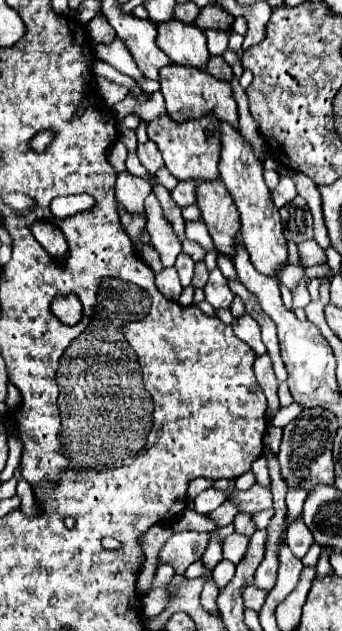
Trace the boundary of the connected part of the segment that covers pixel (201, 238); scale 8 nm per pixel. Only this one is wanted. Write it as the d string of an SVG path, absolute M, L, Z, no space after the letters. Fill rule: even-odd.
M200 220L198 222L186 222L186 238L198 242L204 250L212 250L214 248L212 238L210 238L210 234L206 230L206 224L200 222Z

